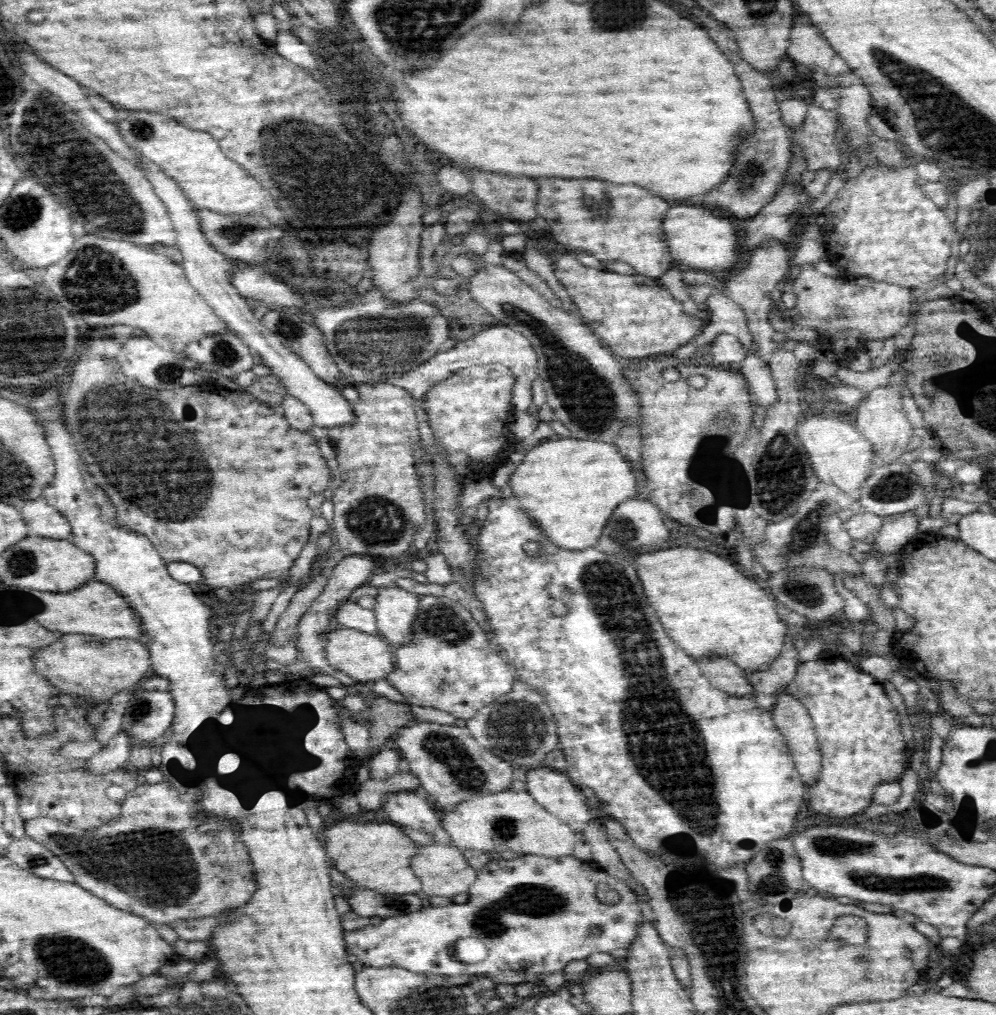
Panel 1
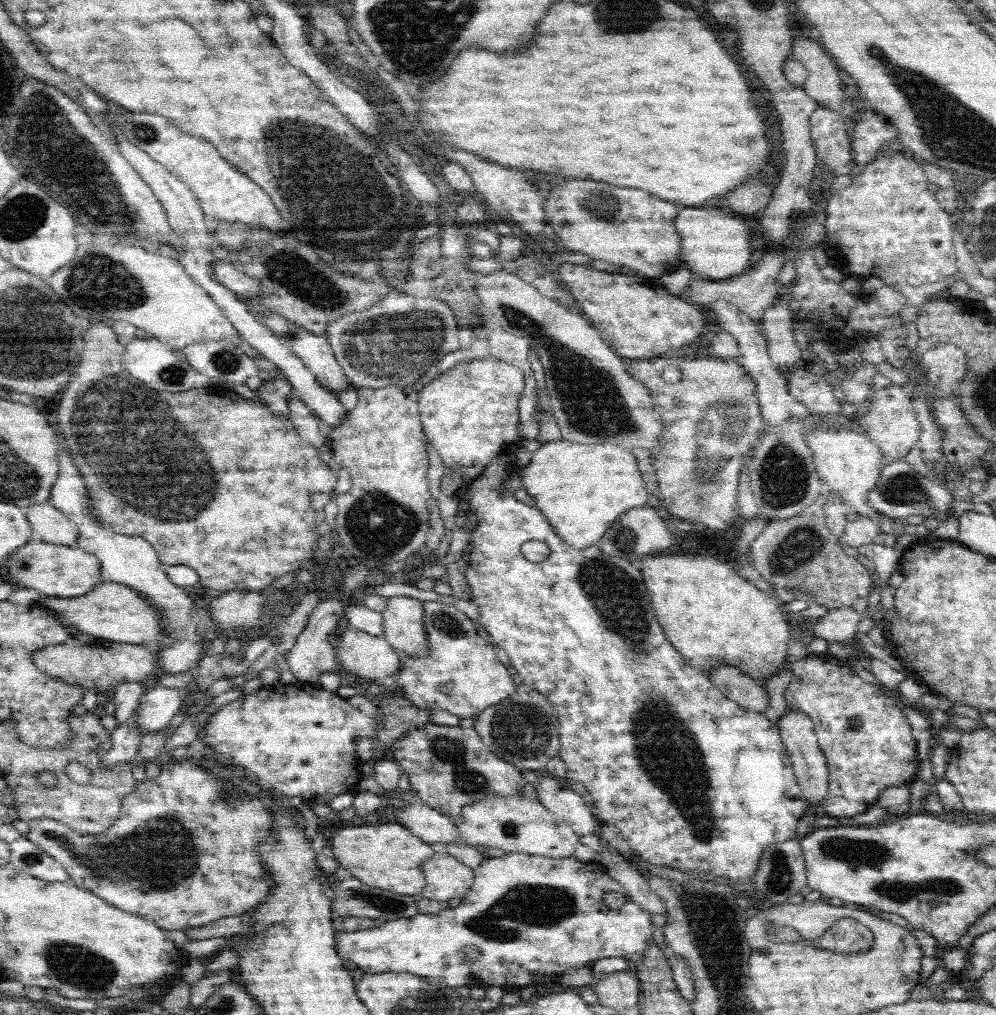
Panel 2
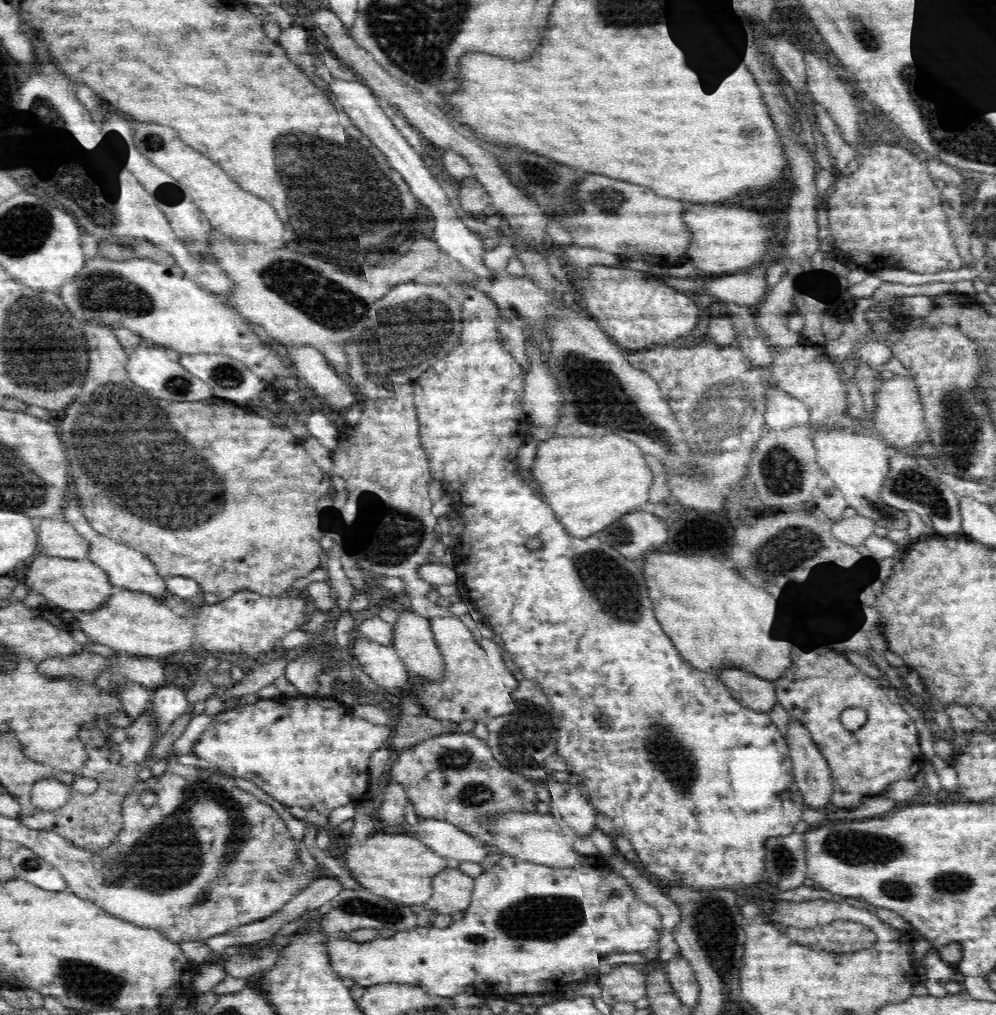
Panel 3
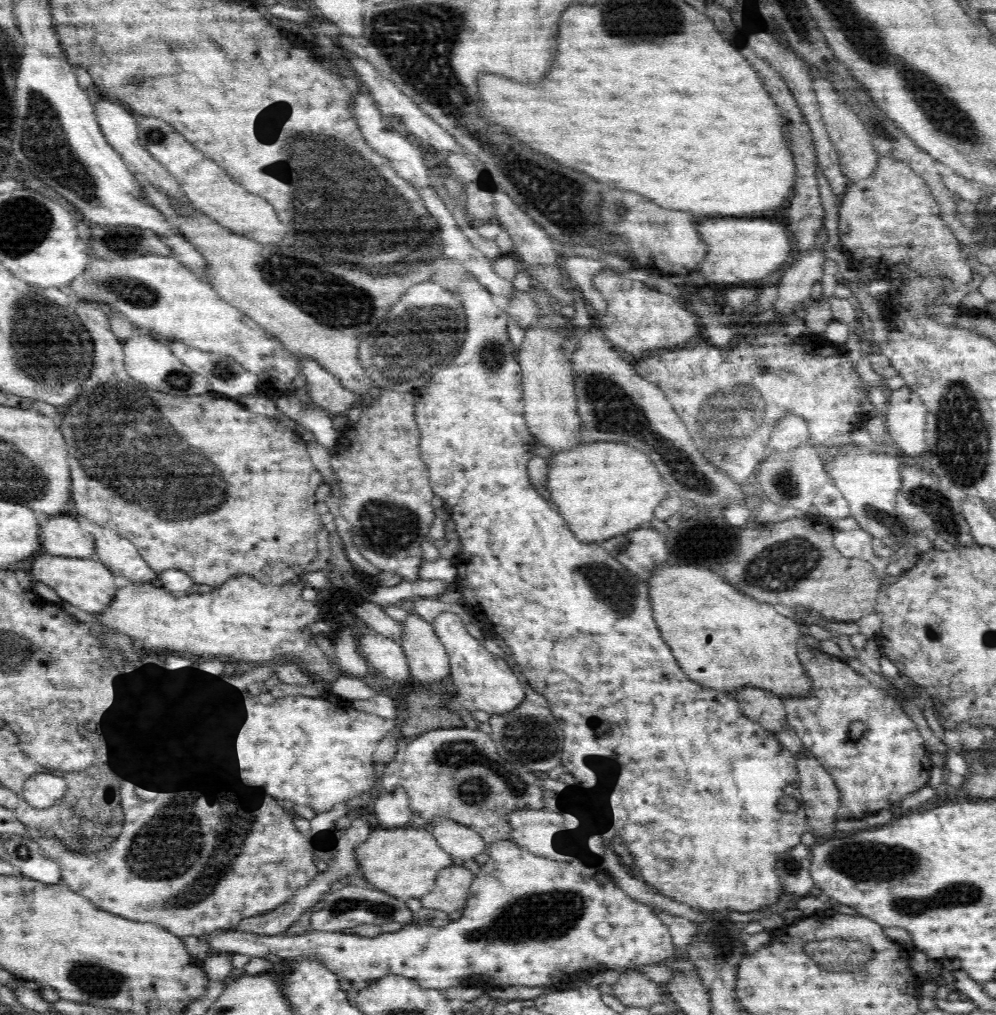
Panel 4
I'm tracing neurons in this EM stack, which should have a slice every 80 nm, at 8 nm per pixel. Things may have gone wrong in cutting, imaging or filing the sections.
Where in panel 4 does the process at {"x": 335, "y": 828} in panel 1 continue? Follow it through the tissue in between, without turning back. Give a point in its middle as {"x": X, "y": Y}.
{"x": 404, "y": 862}

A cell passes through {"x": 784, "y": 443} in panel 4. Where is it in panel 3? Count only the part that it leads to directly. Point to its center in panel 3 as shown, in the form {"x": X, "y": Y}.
{"x": 781, "y": 411}

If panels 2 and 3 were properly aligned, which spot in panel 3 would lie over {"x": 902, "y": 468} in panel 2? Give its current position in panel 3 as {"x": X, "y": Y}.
{"x": 899, "y": 460}

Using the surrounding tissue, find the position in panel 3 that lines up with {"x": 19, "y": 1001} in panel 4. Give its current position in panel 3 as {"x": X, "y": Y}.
{"x": 22, "y": 1009}

